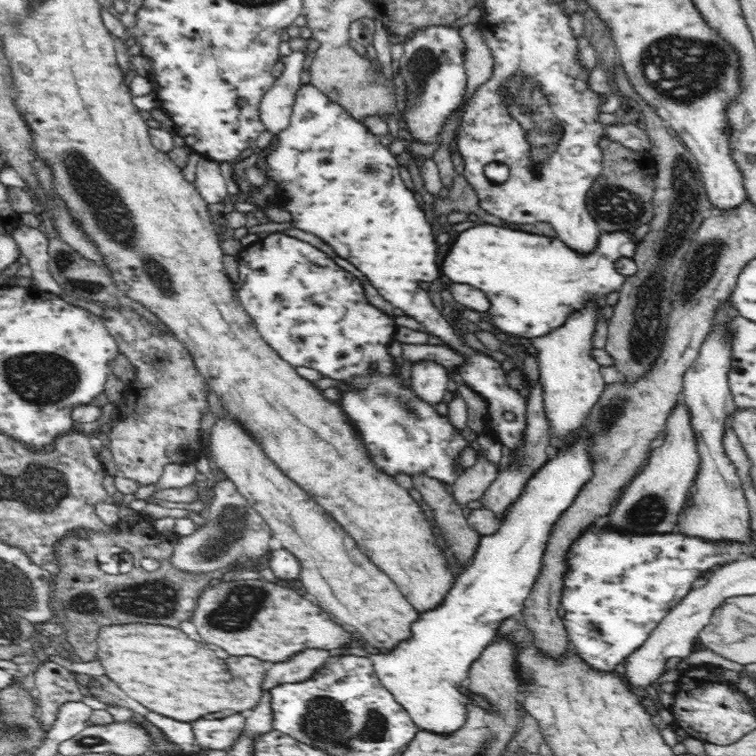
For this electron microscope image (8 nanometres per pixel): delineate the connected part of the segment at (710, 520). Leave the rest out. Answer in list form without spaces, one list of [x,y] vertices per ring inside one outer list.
[[[730,299],[723,302],[722,308],[718,308],[718,314],[714,318],[714,326],[706,335],[702,346],[700,347],[698,358],[692,363],[692,366],[684,373],[683,392],[680,397],[683,404],[689,408],[691,416],[691,425],[695,437],[697,438],[697,449],[701,458],[700,468],[693,485],[689,490],[686,506],[680,515],[680,522],[676,527],[676,532],[688,536],[696,536],[702,540],[710,542],[741,542],[746,544],[752,540],[752,530],[750,522],[750,511],[748,511],[748,501],[744,496],[744,489],[740,477],[736,473],[734,463],[730,461],[724,447],[722,447],[722,436],[724,436],[724,426],[728,422],[728,416],[737,409],[734,404],[734,398],[730,391],[728,374],[730,372],[730,338],[732,333],[729,330],[729,321],[739,316],[739,311],[730,303]]]

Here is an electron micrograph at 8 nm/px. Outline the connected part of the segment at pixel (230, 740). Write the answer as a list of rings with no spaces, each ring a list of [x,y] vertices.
[[[242,713],[231,714],[228,718],[196,720],[190,724],[195,741],[207,750],[230,749],[245,730],[245,718]]]

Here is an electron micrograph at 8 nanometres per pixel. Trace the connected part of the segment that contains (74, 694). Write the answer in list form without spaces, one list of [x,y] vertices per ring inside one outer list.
[[[53,661],[36,665],[30,684],[36,696],[36,704],[42,710],[39,722],[47,730],[54,725],[58,708],[62,704],[82,700],[83,695],[73,672]]]

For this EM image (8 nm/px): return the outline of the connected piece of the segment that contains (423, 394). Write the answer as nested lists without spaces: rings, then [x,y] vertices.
[[[418,361],[412,365],[410,386],[416,396],[435,406],[446,394],[450,374],[450,370],[438,362]]]

